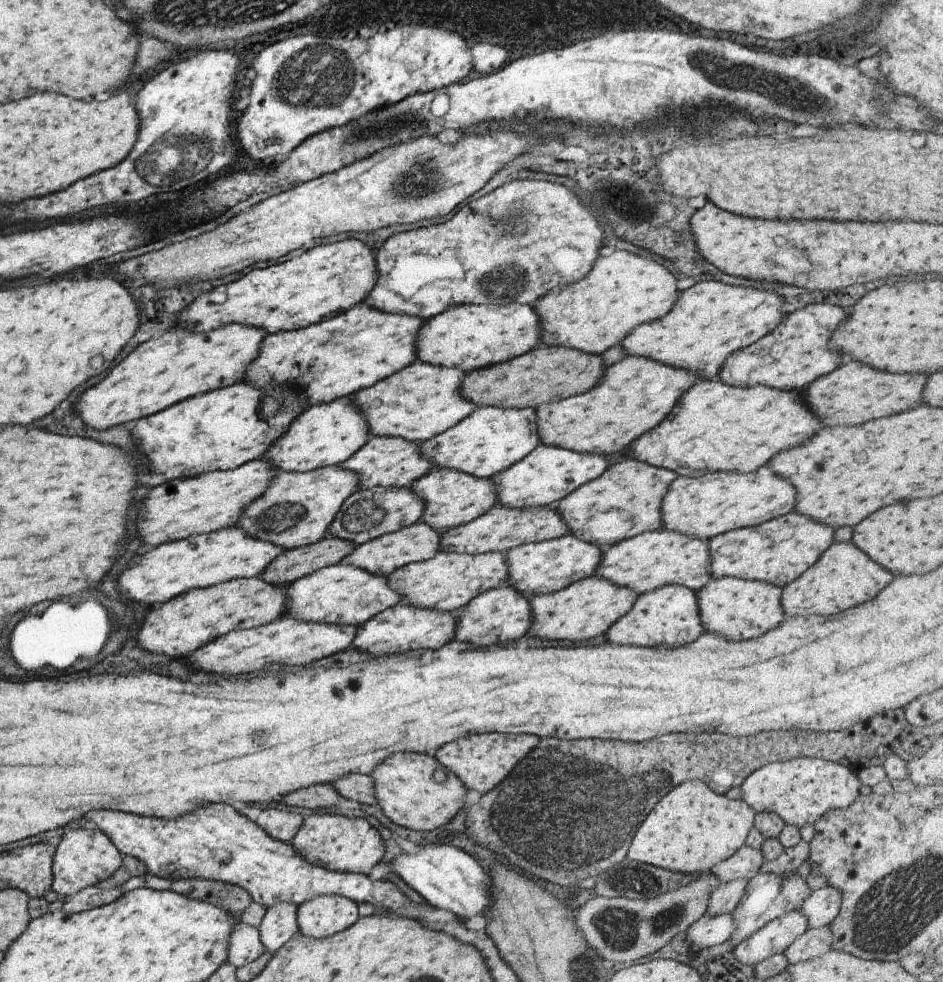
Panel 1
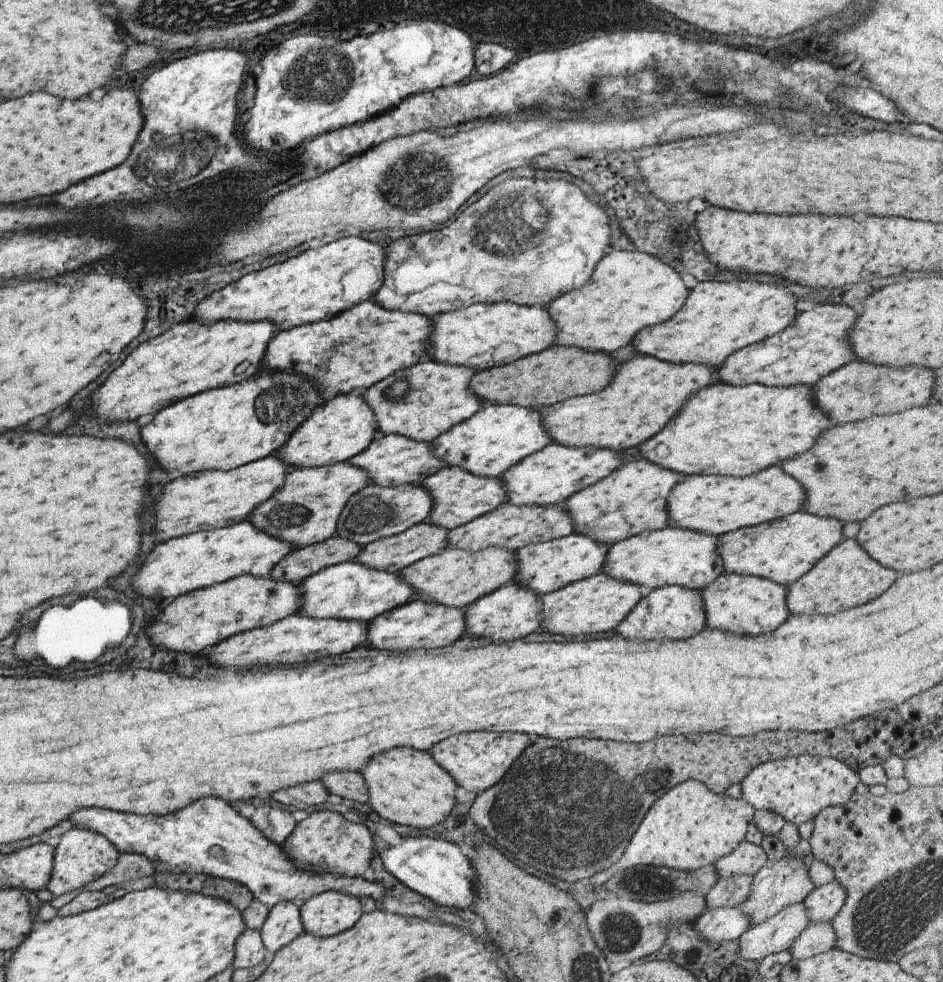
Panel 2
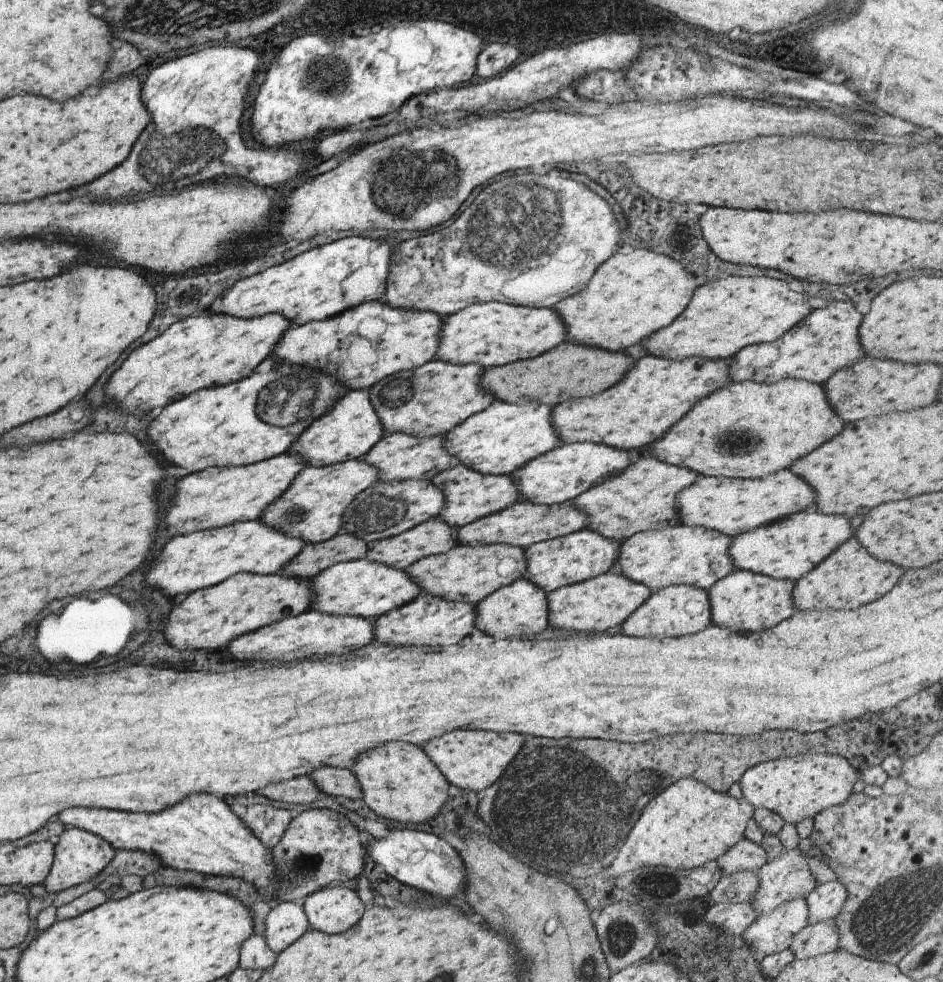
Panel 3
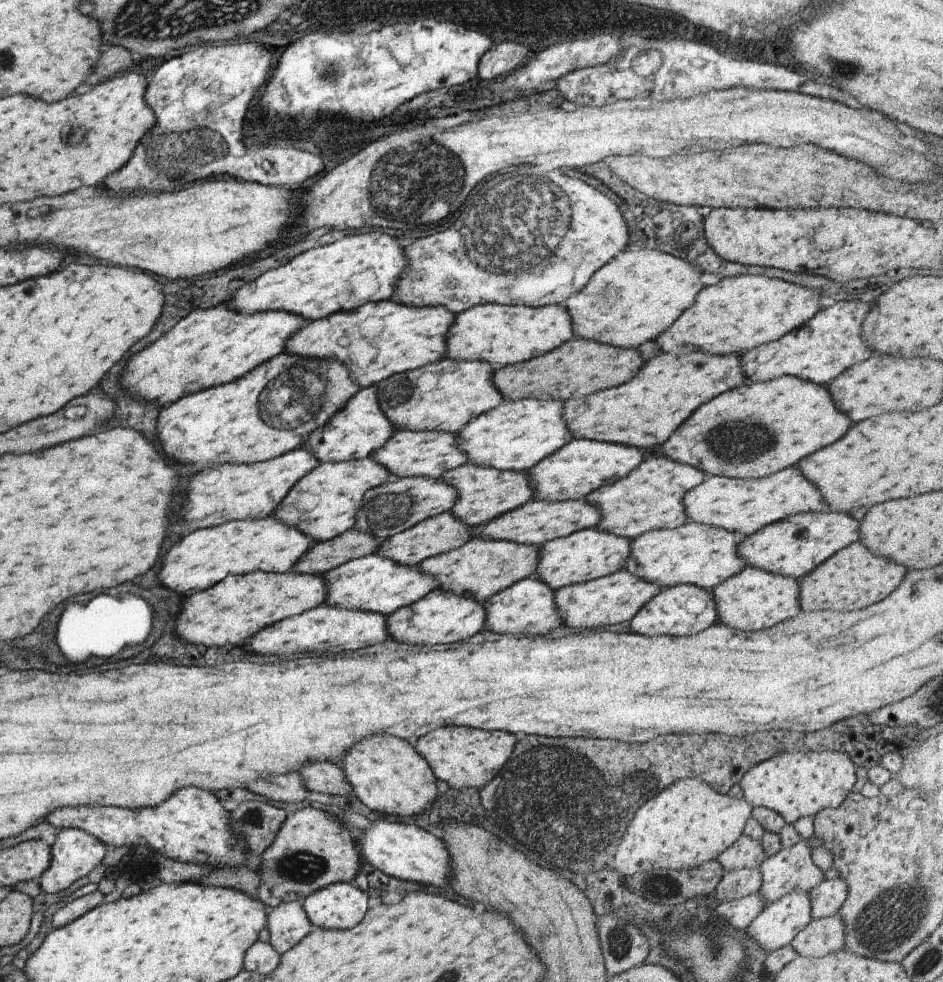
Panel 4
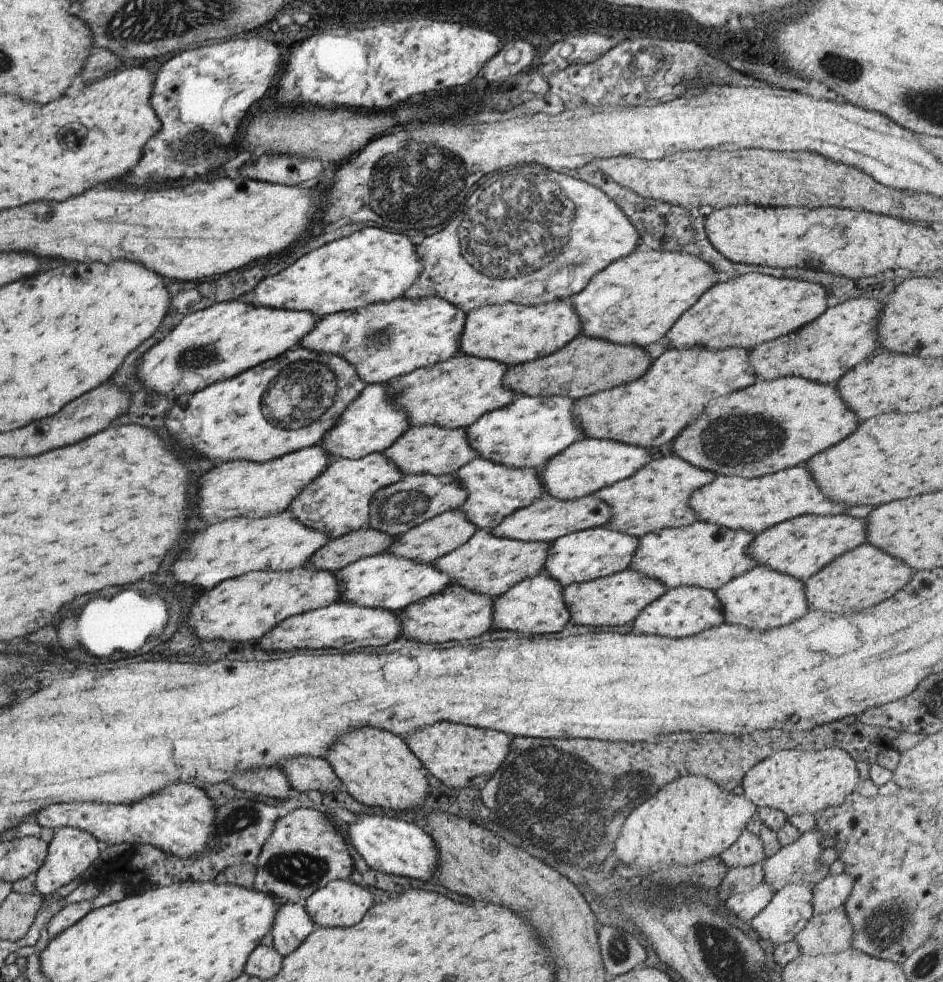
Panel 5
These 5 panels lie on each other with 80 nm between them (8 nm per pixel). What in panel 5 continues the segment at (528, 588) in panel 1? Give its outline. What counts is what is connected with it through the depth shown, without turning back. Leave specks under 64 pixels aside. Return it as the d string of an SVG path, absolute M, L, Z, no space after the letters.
M605 526L575 531L549 543L542 572L560 584L561 588L573 583L608 577L628 568L637 541L637 537L612 531Z

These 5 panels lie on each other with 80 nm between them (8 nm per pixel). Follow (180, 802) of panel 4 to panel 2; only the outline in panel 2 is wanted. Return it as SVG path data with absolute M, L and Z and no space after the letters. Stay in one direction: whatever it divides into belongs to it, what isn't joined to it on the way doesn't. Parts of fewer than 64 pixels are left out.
M205 797L163 816L141 816L87 808L77 810L71 820L74 824L104 835L116 846L117 852L147 857L154 874L202 874L235 881L247 887L253 899L269 908L281 901L300 904L325 891L335 891L358 899L370 896L378 904L388 894L380 882L369 882L363 877L340 877L298 869L280 845L265 838L249 819L237 813L234 805L220 798Z

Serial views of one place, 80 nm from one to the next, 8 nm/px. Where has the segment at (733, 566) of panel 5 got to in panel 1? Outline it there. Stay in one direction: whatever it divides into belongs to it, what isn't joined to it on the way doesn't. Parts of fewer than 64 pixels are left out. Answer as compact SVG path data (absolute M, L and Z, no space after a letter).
M663 528L647 531L601 548L601 552L594 575L617 586L629 587L629 590L638 595L663 585L684 586L697 592L711 579L707 540L688 537Z

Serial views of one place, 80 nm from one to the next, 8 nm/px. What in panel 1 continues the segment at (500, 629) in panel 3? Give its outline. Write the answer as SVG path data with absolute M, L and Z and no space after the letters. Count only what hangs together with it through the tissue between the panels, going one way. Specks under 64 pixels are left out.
M503 584L472 598L465 606L450 612L456 618L452 640L472 646L491 646L528 635L530 606L522 594Z

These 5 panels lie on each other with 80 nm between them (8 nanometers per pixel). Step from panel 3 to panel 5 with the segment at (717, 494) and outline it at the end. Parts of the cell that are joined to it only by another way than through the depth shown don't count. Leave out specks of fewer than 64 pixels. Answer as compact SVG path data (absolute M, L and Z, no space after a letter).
M794 466L760 477L746 479L738 476L715 475L707 484L695 489L688 498L688 507L693 511L697 521L705 521L715 526L722 526L731 530L744 530L754 535L759 534L767 527L799 515L838 515L847 512L847 506L825 498L817 488L809 471L804 466Z

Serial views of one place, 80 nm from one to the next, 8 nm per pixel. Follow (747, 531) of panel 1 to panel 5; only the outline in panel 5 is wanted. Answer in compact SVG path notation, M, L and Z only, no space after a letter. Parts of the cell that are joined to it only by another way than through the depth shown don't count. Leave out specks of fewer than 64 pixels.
M847 512L838 515L799 515L767 527L747 546L748 555L757 565L803 581L836 556L865 542L865 522Z

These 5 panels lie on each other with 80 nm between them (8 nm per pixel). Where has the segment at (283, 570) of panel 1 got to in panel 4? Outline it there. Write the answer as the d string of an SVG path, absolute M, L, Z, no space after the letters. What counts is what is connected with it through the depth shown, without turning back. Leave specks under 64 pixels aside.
M349 529L309 547L291 567L295 573L322 575L333 567L373 554L382 540Z

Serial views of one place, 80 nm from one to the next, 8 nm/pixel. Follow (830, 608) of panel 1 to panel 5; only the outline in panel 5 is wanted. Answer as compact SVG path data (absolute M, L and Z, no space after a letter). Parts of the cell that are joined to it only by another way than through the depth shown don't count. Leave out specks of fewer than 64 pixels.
M861 544L830 560L815 574L803 580L802 585L809 610L849 612L875 606L877 602L893 596L899 588L907 584L909 578L911 568L907 568L903 562L891 558L876 548L871 548L869 544Z

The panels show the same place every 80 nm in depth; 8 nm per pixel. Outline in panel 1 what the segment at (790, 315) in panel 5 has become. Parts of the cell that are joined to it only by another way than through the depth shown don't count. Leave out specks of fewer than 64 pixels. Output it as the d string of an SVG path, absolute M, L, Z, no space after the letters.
M696 281L677 297L669 313L652 321L642 322L624 336L619 343L625 356L645 357L662 362L677 369L693 371L699 379L715 379L721 363L736 350L753 344L758 338L775 328L775 325L785 316L779 312L782 298L773 292L763 291L753 287L726 285L719 281Z

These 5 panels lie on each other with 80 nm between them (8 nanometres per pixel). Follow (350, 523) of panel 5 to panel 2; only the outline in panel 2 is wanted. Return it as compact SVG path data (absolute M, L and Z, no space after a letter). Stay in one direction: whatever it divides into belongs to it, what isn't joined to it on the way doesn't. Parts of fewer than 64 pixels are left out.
M347 462L291 469L284 474L281 486L257 505L247 520L253 528L277 540L288 542L292 548L312 545L335 534L342 506L354 492L366 485L367 480L364 470L352 467Z

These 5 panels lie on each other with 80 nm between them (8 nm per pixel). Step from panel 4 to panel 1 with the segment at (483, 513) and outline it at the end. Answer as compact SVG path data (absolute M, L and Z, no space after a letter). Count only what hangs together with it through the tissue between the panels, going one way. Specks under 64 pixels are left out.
M441 467L429 469L424 475L413 481L409 488L424 504L423 512L418 518L419 522L425 523L438 534L477 518L490 506L497 504L491 480L475 478L473 475Z

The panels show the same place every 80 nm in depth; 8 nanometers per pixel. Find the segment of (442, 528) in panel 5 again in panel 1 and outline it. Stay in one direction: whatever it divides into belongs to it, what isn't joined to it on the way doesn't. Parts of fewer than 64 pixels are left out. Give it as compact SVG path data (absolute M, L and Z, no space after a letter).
M418 520L412 525L407 525L395 532L375 537L373 540L356 546L347 556L344 556L339 563L351 565L352 567L366 570L368 573L385 577L404 564L433 558L433 555L438 551L438 540L438 532L431 530L429 526Z

